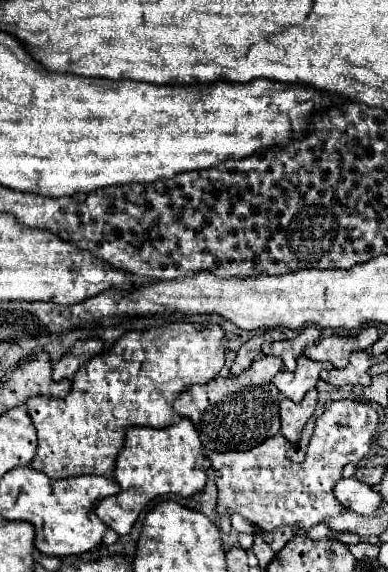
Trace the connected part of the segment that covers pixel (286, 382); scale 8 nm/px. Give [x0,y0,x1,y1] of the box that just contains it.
[273,357,333,403]

